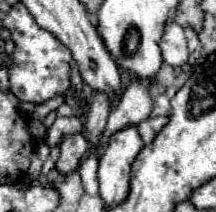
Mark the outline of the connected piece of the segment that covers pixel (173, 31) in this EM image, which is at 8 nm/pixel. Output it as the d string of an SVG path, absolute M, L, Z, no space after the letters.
M169 21L165 25L165 33L159 41L159 47L163 51L163 61L171 67L183 67L189 59L185 31L183 31L183 27L179 27L173 21Z

